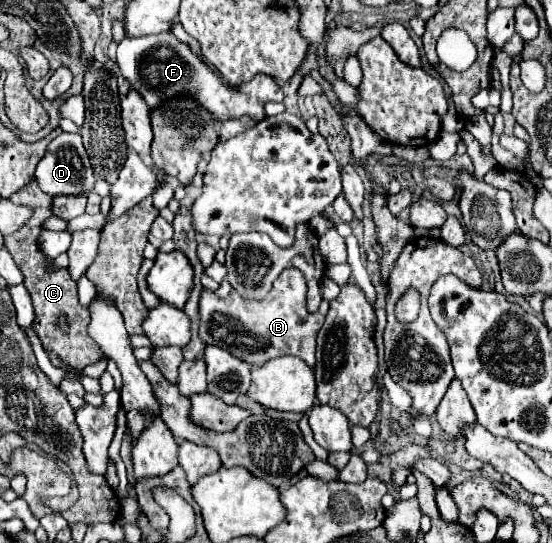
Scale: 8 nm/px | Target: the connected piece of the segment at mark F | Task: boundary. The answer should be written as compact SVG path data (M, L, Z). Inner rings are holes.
M172 32L124 38L118 44L118 66L130 88L136 90L150 108L158 108L168 100L190 96L198 102L198 106L206 108L216 120L250 116L258 122L266 118L264 114L266 102L282 102L284 98L278 82L266 74L256 74L256 78L238 86L228 84L196 52L192 52L188 44L180 42Z

